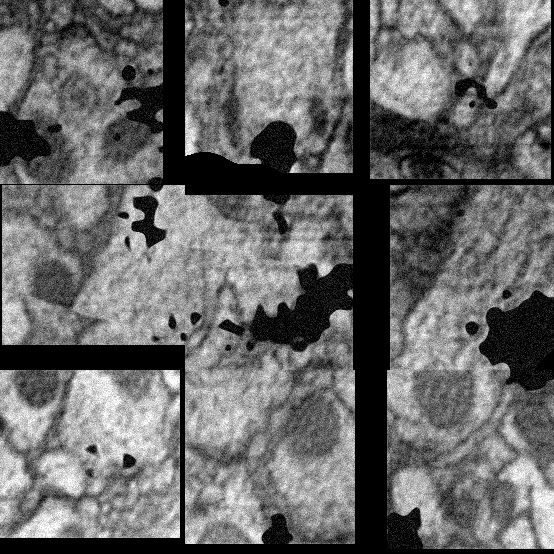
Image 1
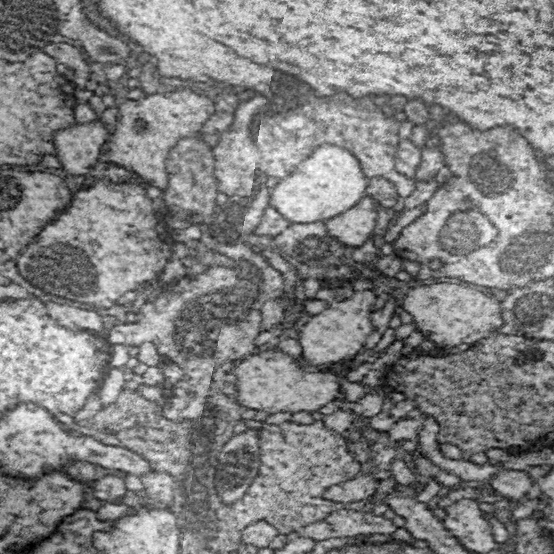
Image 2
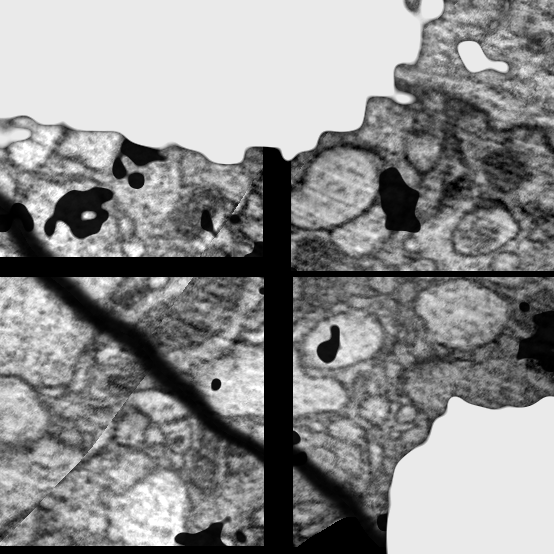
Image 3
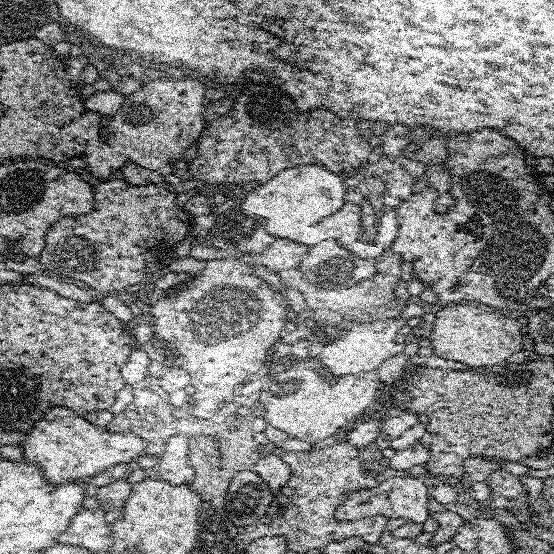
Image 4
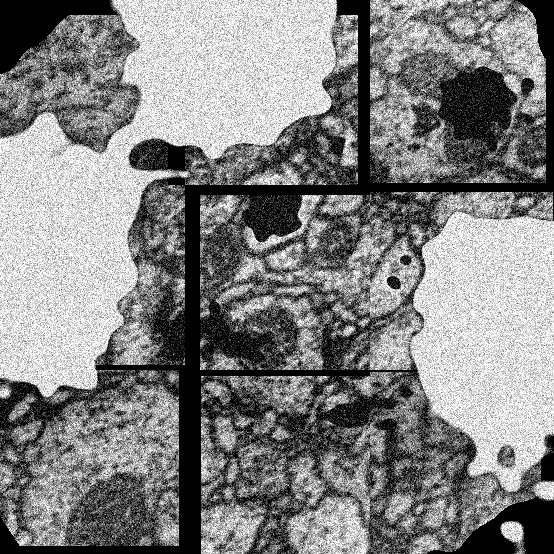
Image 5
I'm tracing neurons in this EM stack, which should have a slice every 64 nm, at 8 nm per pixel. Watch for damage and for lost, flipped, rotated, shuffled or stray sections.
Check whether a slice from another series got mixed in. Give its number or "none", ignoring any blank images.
none

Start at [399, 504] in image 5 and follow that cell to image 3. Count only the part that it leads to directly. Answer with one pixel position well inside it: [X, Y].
[304, 514]

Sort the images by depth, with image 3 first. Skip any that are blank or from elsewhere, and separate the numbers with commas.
3, 2, 1, 4, 5

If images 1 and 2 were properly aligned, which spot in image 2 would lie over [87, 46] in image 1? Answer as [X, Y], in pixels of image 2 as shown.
[412, 234]

